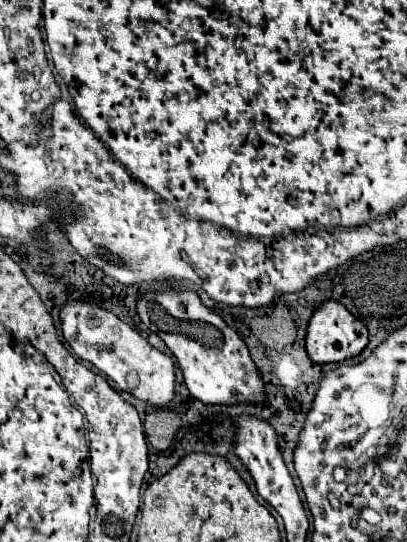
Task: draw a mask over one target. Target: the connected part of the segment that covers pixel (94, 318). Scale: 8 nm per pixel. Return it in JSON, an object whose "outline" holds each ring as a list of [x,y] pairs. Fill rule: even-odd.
{"outline":[[[68,302],[60,312],[62,332],[70,348],[82,360],[92,362],[102,374],[112,378],[120,392],[132,394],[136,400],[142,400],[150,406],[164,408],[174,400],[176,372],[170,356],[152,348],[134,328],[124,324],[112,312],[86,304],[86,302]],[[132,372],[132,386],[128,386],[126,376]]]}

